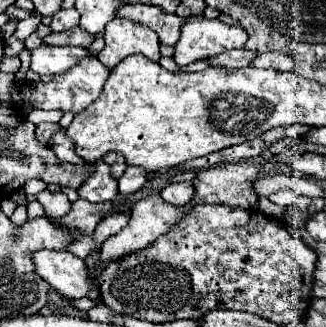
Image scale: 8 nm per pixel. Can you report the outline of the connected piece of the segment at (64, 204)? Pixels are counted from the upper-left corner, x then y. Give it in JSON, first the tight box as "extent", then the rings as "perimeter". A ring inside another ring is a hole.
{"extent":[38,191,70,217],"perimeter":[[[42,191],[38,193],[38,201],[42,203],[48,217],[62,217],[70,211],[70,201],[62,191]]]}

